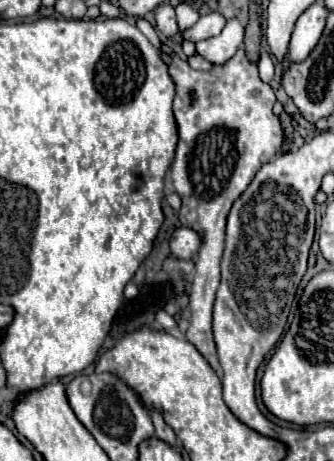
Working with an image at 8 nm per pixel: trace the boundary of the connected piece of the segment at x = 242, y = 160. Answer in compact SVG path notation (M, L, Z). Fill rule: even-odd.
M238 48L236 56L226 64L214 66L208 72L194 70L186 60L172 54L168 70L176 84L174 120L178 128L178 146L170 164L170 178L182 198L178 218L184 226L202 236L196 276L190 290L188 308L192 316L186 338L222 378L223 370L212 338L212 306L220 284L226 216L234 200L248 188L254 174L276 156L284 142L284 134L278 116L272 114L272 106L276 102L274 90L258 78L258 66L248 62L244 48ZM190 90L196 94L196 100L190 98Z

